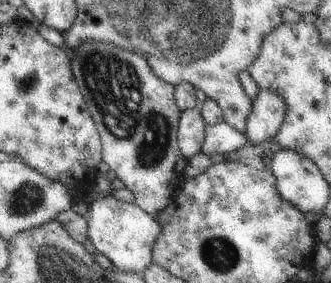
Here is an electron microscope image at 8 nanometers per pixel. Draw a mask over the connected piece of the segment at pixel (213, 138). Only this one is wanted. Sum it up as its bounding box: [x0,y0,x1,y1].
[200,120,249,157]

